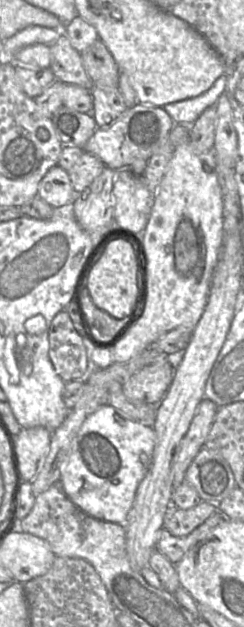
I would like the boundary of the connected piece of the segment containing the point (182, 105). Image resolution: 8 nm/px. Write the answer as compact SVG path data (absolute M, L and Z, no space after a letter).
M226 74L220 76L203 94L162 106L175 124L192 125L208 108L214 107L226 89Z

